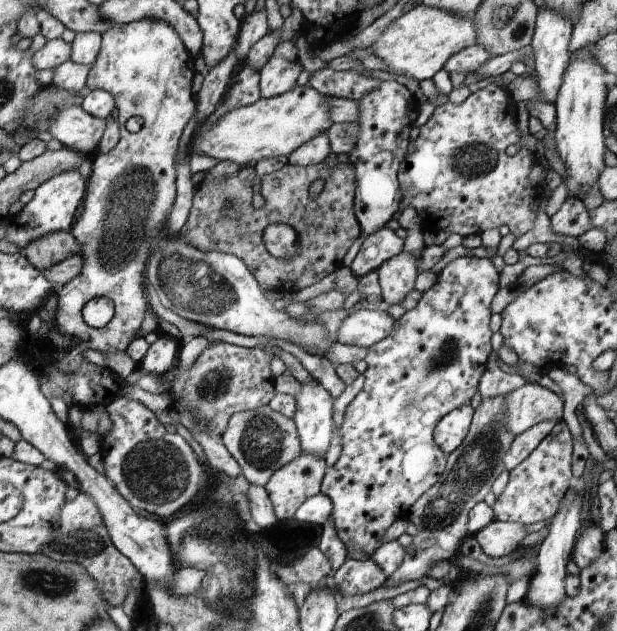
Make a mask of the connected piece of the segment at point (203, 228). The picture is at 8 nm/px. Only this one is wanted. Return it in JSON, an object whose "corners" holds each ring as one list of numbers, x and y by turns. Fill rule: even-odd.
{"corners":[[325,161,314,165,294,165,288,162,280,170,261,178,257,176,255,167,240,167,234,175,224,181,203,181,196,187,189,216,178,236,202,251,219,250,222,253,234,253,244,259,264,290,287,293,300,291,337,270,343,264,345,252,362,233,360,224,357,224,358,218,355,218,355,173,355,166,349,162,337,163,334,167,330,167],[318,178,325,180,324,188,315,200,311,200,309,186],[271,223,285,223,297,231,300,236,298,255,277,258,269,254,263,242,263,234,265,227]]}

